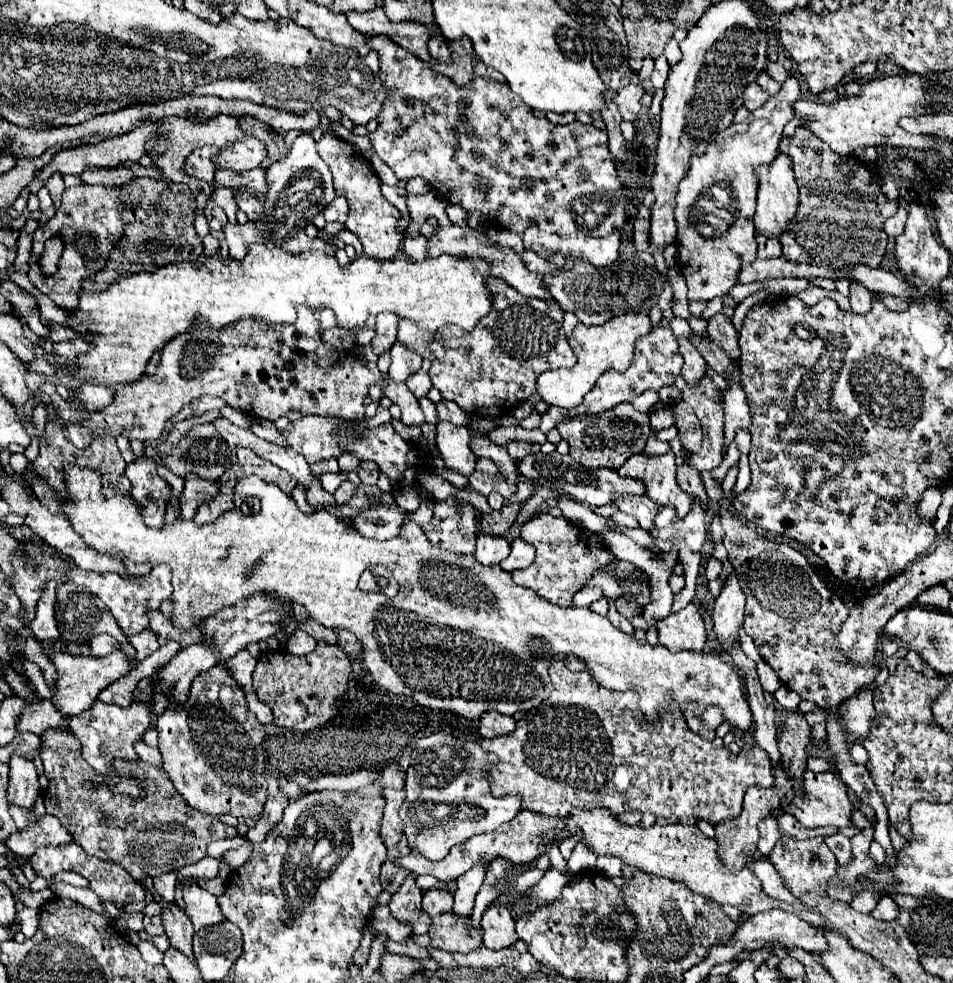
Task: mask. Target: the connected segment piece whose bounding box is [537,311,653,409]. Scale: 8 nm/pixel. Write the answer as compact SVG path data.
M625 313L619 317L609 319L603 325L583 325L577 323L573 329L573 335L569 337L569 345L573 347L573 353L577 357L577 363L571 369L555 369L555 371L543 371L537 377L537 395L547 405L557 405L561 409L573 409L581 403L581 399L591 391L599 375L603 375L607 369L625 371L633 359L633 343L647 335L653 329L651 319L647 313Z

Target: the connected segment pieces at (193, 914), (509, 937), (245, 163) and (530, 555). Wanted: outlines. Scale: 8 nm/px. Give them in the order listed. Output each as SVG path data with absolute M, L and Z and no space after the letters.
M195 883L183 887L183 901L185 901L183 911L189 915L195 931L199 931L201 927L207 927L207 925L221 923L225 919L223 913L219 911L217 897L211 895L209 891L201 889Z
M489 905L481 921L483 945L489 949L505 949L519 937L515 933L515 919L505 905Z
M241 137L237 139L237 143L229 143L229 147L221 149L213 157L213 163L215 167L221 167L221 169L249 171L253 167L259 167L265 157L267 157L267 151L263 143L259 143L255 137Z
M517 537L513 543L511 543L511 553L507 559L501 561L501 567L505 571L515 571L515 569L525 569L533 563L535 559L535 549L533 545L525 543L521 537Z

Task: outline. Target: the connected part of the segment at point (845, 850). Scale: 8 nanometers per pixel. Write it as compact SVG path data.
M837 833L837 835L825 837L825 839L827 839L829 849L835 851L839 865L847 865L851 861L851 841L849 841L849 837L845 837L843 833Z

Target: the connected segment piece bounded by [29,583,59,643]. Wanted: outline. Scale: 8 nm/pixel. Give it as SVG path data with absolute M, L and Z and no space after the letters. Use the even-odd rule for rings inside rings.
M51 583L43 597L37 603L37 613L35 619L31 621L29 629L33 631L33 637L41 643L45 641L55 641L59 637L57 631L57 623L55 623L55 615L53 615L53 603L55 603L55 583Z

